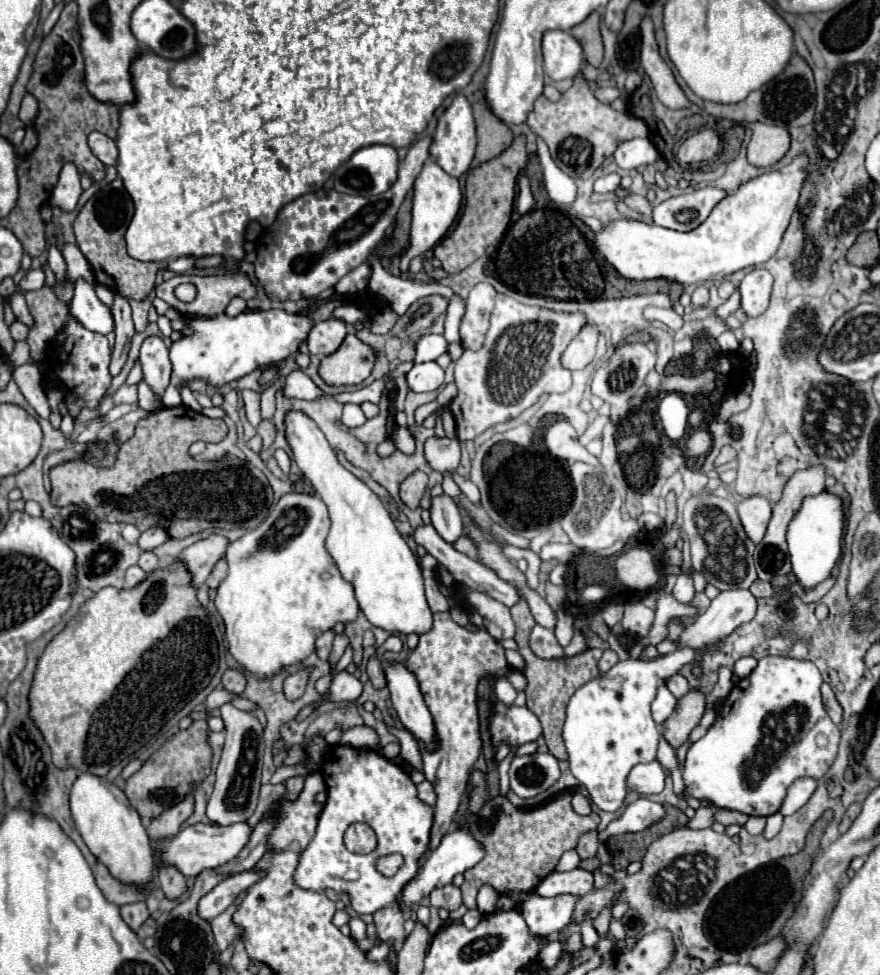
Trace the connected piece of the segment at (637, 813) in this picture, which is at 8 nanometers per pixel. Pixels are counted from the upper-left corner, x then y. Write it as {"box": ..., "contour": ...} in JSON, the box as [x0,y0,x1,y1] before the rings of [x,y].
{"box":[598,797,664,845],"contour":[[[646,797],[630,803],[620,819],[614,819],[604,831],[598,833],[598,843],[602,845],[610,835],[620,835],[620,833],[634,833],[634,831],[644,831],[652,823],[658,823],[664,817],[664,807],[660,803],[654,803]]]}

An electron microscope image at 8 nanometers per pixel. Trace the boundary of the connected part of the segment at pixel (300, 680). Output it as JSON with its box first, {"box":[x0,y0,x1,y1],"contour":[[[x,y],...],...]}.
{"box":[284,671,308,701],"contour":[[[300,671],[296,675],[290,675],[286,681],[284,681],[284,697],[288,701],[296,701],[304,695],[304,687],[306,687],[306,681],[308,681],[308,671]]]}

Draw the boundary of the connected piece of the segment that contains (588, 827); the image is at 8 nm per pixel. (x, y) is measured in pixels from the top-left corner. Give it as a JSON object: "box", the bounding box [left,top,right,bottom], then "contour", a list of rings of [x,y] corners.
{"box":[456,792,600,909],"contour":[[[562,792],[558,797],[534,807],[534,809],[518,809],[504,795],[488,797],[480,813],[468,811],[470,795],[464,797],[458,813],[456,825],[466,825],[470,835],[482,843],[486,849],[486,857],[464,873],[462,883],[462,903],[468,909],[476,909],[476,895],[484,885],[490,885],[500,897],[510,893],[530,893],[534,891],[558,865],[558,859],[564,851],[576,849],[580,835],[594,831],[600,823],[596,813],[586,817],[578,815],[571,804],[571,794]]]}

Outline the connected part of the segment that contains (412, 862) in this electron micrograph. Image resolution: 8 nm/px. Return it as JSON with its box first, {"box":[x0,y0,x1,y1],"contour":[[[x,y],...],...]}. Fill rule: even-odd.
{"box":[294,745,434,915],"contour":[[[332,745],[322,759],[322,777],[326,781],[328,799],[320,813],[316,835],[300,853],[294,885],[306,891],[334,889],[350,897],[352,909],[358,915],[376,913],[396,901],[402,887],[416,875],[420,859],[430,849],[430,829],[434,809],[418,799],[416,785],[410,775],[374,749]],[[352,823],[366,823],[378,835],[378,847],[368,855],[354,855],[344,847],[344,831]],[[400,853],[404,865],[394,877],[384,877],[376,871],[376,859],[382,855]]]}

